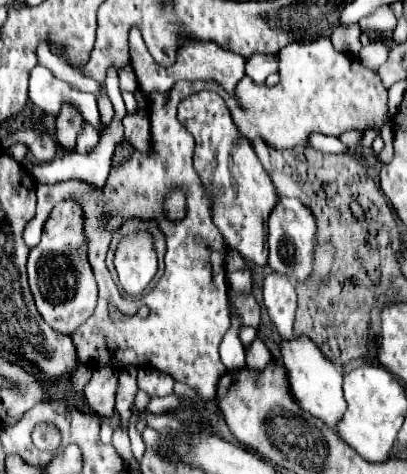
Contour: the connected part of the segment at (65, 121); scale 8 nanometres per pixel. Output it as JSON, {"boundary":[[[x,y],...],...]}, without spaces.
{"boundary":[[[63,103],[59,115],[57,115],[56,137],[57,143],[65,151],[73,151],[76,148],[78,134],[82,131],[85,124],[83,115],[77,107],[71,103]]]}

